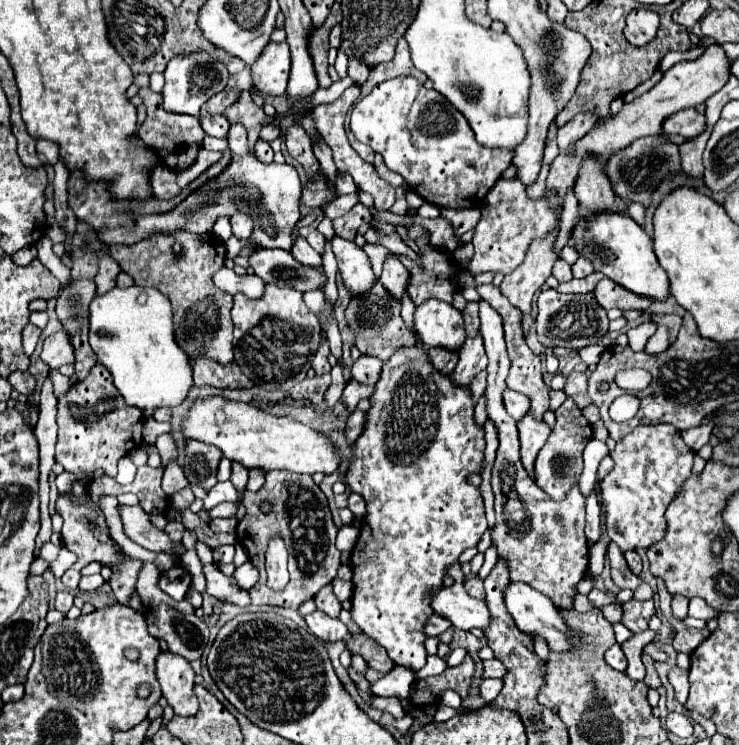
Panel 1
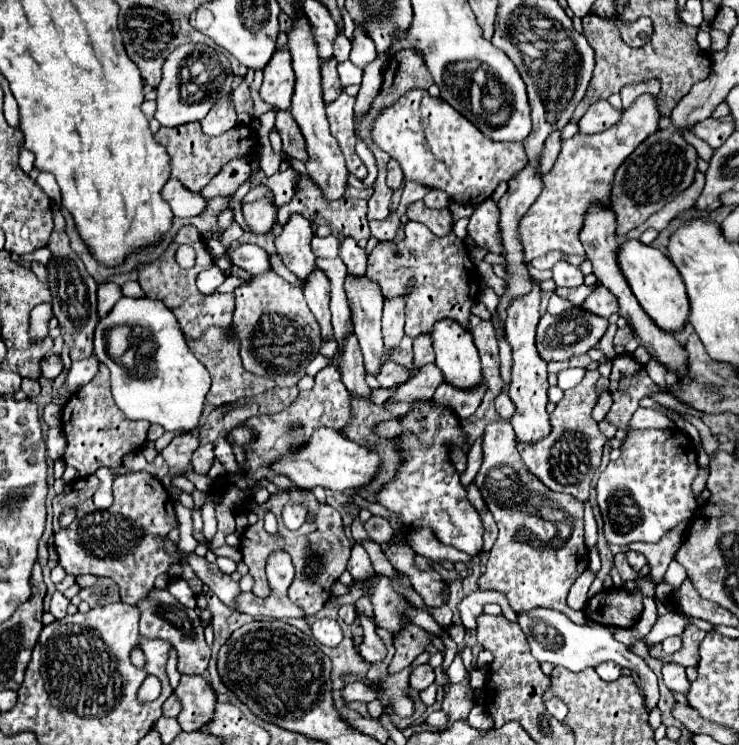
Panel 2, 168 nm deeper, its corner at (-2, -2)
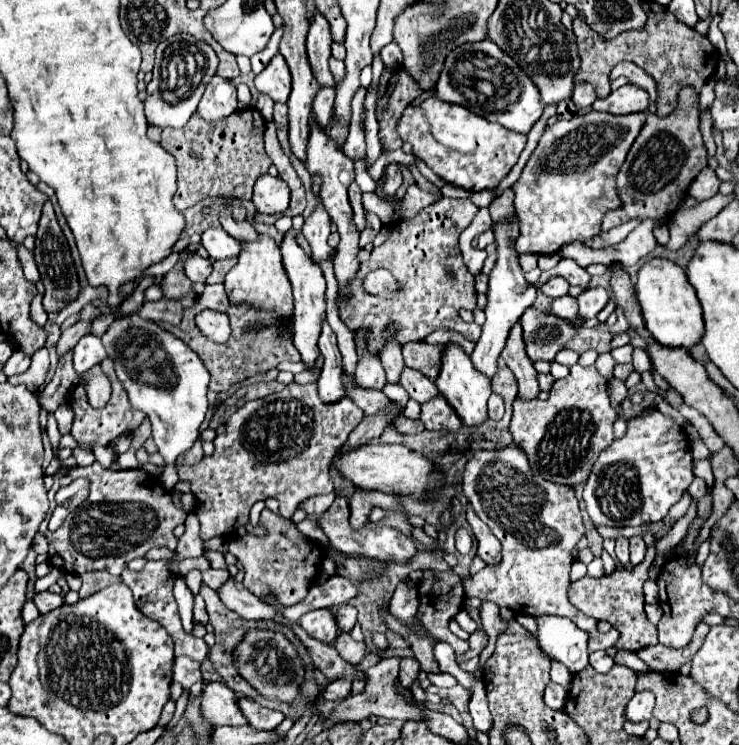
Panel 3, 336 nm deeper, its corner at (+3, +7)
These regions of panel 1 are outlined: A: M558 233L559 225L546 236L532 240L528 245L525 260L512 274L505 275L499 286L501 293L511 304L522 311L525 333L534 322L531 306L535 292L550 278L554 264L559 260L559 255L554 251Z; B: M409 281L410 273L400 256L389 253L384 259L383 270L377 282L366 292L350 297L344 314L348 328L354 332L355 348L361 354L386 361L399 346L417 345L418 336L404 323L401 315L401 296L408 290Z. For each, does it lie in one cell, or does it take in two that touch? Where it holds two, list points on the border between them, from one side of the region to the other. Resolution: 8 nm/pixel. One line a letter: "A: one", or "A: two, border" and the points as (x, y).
A: one
B: two, border (377, 281), (389, 291), (400, 299)

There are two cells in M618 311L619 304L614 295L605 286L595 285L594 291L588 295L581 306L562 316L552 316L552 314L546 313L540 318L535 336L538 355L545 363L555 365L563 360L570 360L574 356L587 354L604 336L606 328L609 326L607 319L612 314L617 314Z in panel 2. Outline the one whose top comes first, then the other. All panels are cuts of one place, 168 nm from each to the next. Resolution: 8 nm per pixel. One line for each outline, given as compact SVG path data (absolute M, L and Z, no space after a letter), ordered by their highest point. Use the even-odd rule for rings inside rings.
M596 285L594 286L594 291L588 295L579 307L585 312L590 312L592 315L606 319L619 311L619 304L617 304L614 295L605 286Z
M577 307L562 316L552 316L546 313L538 321L536 329L536 349L540 358L545 363L555 365L563 360L570 360L574 356L587 354L589 350L595 348L600 339L604 336L609 323L606 318L592 315Z

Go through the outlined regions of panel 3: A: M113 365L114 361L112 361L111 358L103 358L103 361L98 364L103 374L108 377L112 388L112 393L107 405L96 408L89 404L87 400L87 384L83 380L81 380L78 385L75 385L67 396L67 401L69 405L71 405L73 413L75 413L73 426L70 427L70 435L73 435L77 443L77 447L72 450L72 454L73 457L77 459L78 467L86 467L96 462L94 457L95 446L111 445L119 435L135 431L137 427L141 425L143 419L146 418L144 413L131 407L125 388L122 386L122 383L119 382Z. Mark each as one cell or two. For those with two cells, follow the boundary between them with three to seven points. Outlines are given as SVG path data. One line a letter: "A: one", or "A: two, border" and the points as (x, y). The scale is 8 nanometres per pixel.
A: one

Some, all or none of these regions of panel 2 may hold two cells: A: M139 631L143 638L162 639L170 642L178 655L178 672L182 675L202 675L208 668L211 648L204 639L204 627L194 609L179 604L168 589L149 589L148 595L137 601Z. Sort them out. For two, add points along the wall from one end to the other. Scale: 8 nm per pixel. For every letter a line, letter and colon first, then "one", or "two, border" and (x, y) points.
A: one

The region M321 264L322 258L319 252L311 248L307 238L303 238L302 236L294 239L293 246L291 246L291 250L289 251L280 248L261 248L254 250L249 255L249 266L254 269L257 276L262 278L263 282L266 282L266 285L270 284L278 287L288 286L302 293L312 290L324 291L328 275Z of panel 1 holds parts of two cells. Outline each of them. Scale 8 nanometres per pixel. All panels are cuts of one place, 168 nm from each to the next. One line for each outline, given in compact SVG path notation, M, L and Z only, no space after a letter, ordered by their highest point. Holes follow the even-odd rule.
M302 236L294 239L293 246L291 246L289 252L294 255L294 258L297 258L298 262L302 262L306 266L320 266L322 264L319 252L311 248L307 238Z
M280 248L254 250L249 255L249 266L266 285L288 286L302 293L324 291L328 280L323 266L306 266L291 252Z

